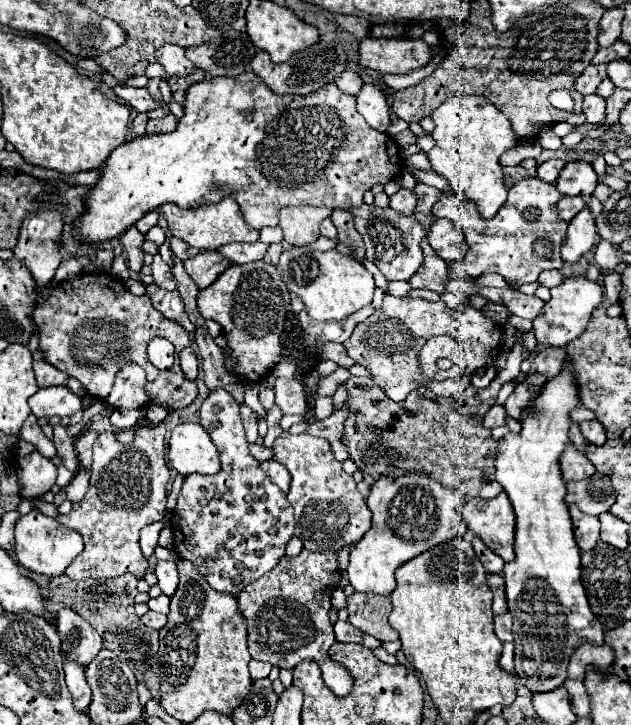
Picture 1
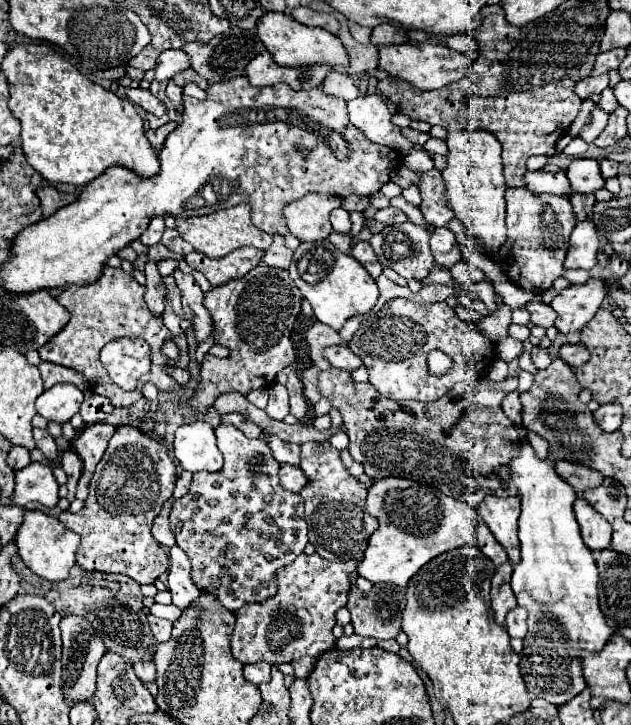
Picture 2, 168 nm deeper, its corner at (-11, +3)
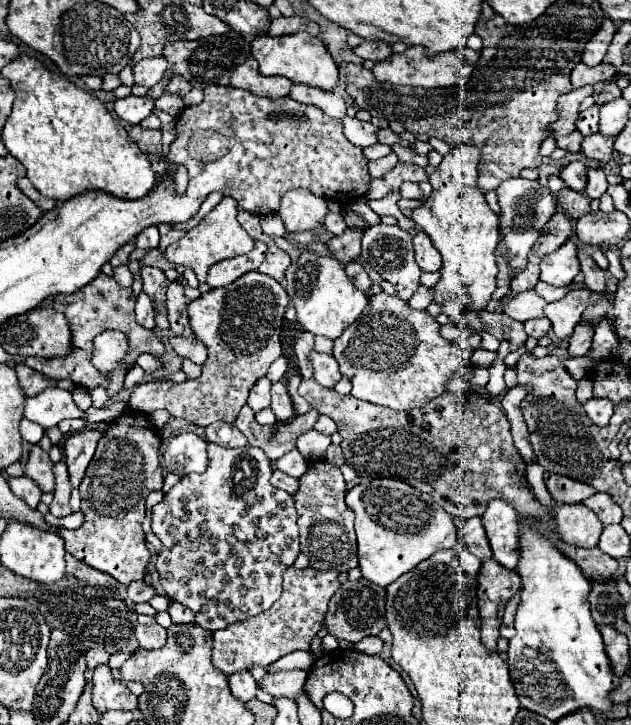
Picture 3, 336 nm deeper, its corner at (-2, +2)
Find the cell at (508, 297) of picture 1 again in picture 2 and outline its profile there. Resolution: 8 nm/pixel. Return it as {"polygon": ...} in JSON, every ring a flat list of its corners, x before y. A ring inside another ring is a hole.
{"polygon":[[533,301,533,303,527,303,525,309,531,313,531,323,533,325,539,325,539,327,545,327,545,329,553,327,553,323,555,323,555,311,547,303]]}

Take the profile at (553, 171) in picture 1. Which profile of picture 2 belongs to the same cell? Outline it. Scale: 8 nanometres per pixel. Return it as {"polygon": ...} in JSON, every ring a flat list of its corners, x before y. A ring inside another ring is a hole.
{"polygon":[[531,171,525,175,525,185,527,191,531,191,533,195,543,195,543,193,551,193,551,195,571,195,573,189,569,187,569,181,565,177,563,171,559,173,547,173,547,171]]}

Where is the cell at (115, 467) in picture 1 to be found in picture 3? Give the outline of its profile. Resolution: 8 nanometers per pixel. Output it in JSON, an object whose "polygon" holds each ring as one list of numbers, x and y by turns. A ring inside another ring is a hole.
{"polygon":[[126,410,100,438,96,454,78,488,84,514,82,526,76,530,54,528,64,538,66,552,88,566,114,576,122,584,144,580,152,564,142,522,146,496,154,490,162,490,158,446,160,438,156,436,154,426,148,422,148,416,138,410]]}

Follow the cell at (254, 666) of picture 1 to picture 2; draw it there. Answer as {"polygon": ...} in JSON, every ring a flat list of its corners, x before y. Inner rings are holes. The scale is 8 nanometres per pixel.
{"polygon":[[259,663,259,665,245,665,243,667,243,677,253,683,253,685,261,685,261,683,267,683,269,681,269,673,271,671,271,665,267,663]]}

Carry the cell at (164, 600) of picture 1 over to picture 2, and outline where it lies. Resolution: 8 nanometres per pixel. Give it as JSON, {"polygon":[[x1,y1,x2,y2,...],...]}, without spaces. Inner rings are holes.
{"polygon":[[155,603,155,605,151,607,151,613,157,615,157,617,175,621,175,619,181,615,181,609,175,609,175,605,157,605,157,603]]}

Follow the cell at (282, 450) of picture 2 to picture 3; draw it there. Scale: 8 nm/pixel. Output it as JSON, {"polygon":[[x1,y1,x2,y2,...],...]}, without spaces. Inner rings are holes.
{"polygon":[[298,448,290,450,288,454,284,454,282,458,278,458,276,462,276,468,290,474,290,476,296,476,300,478,304,472,306,472,306,466,308,466,308,460,298,452]]}

